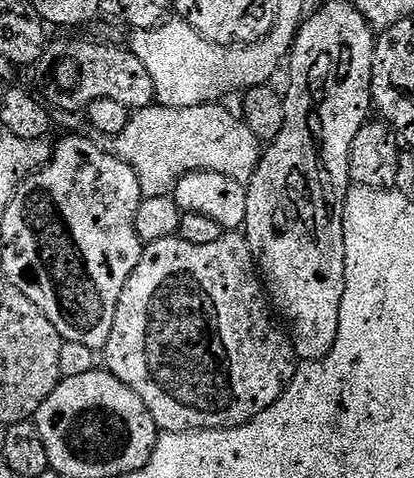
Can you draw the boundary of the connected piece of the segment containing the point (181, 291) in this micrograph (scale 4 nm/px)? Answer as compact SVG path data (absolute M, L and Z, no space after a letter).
M229 231L215 243L187 243L182 237L168 237L148 242L142 248L139 267L131 271L127 283L123 287L123 295L119 295L119 307L115 311L115 323L111 327L111 335L107 339L103 356L104 368L113 376L118 377L147 407L151 419L155 419L158 430L167 433L191 431L192 429L234 429L267 411L283 395L283 391L292 383L297 373L299 358L293 350L290 334L273 322L274 310L263 284L263 278L253 259L253 252L244 235L237 231Z

